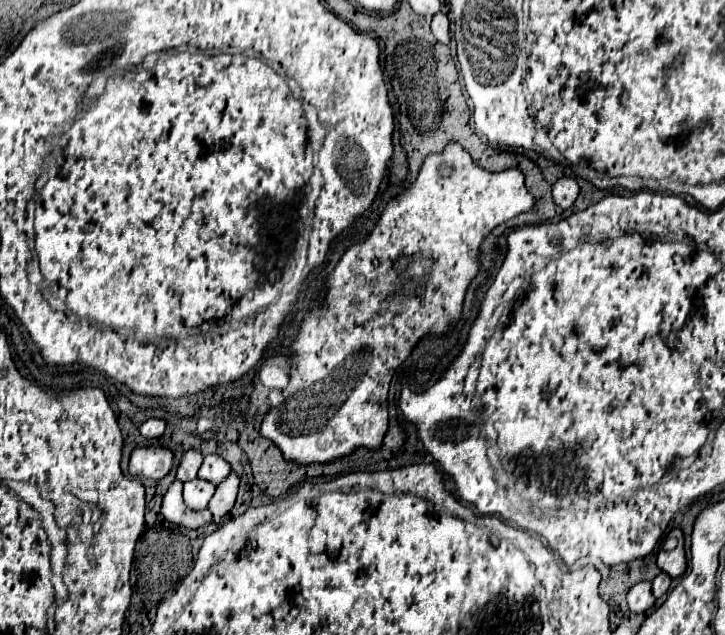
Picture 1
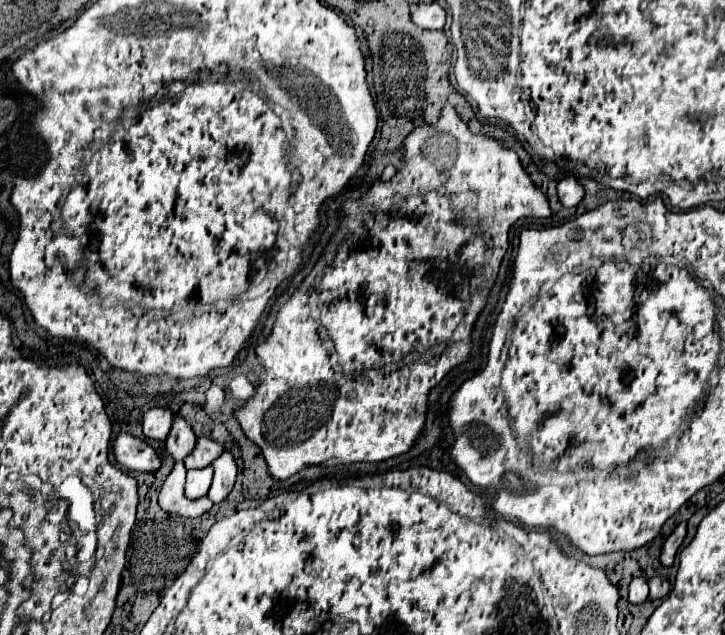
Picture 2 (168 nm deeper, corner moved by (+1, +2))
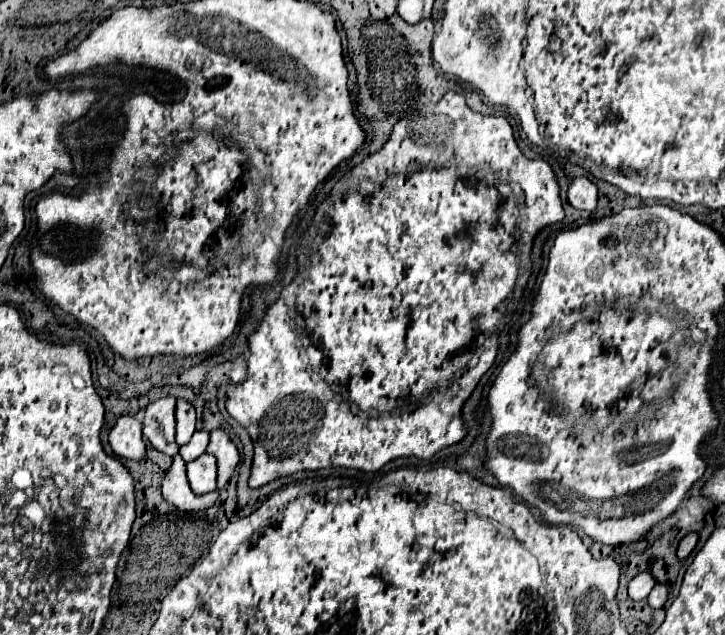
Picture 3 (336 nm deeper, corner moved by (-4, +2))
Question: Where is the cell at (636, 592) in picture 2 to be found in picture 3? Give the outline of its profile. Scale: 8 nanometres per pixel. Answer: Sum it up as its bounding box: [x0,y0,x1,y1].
[628,572,656,600]

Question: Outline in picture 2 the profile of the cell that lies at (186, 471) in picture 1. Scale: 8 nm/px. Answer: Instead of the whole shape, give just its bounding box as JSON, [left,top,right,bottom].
[165,416,195,460]

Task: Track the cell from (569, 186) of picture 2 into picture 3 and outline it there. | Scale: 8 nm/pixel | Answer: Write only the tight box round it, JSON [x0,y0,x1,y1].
[568,176,598,210]

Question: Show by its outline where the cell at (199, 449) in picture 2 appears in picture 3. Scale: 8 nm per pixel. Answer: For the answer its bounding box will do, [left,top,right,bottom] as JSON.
[180,430,210,462]

